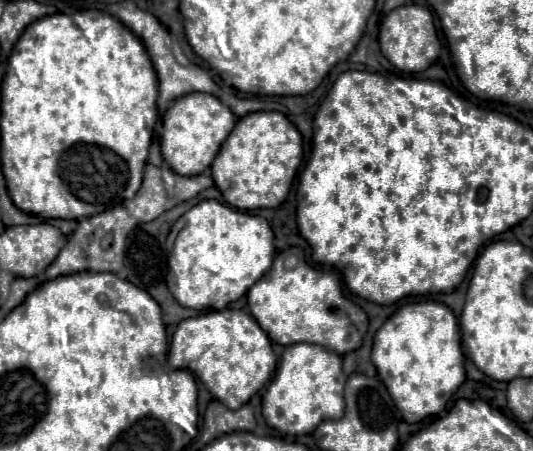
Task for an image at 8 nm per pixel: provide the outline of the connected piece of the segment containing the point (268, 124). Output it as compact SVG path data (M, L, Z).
M258 111L240 117L210 169L214 183L222 191L228 205L252 211L278 207L286 199L300 161L302 137L298 129L278 111Z

